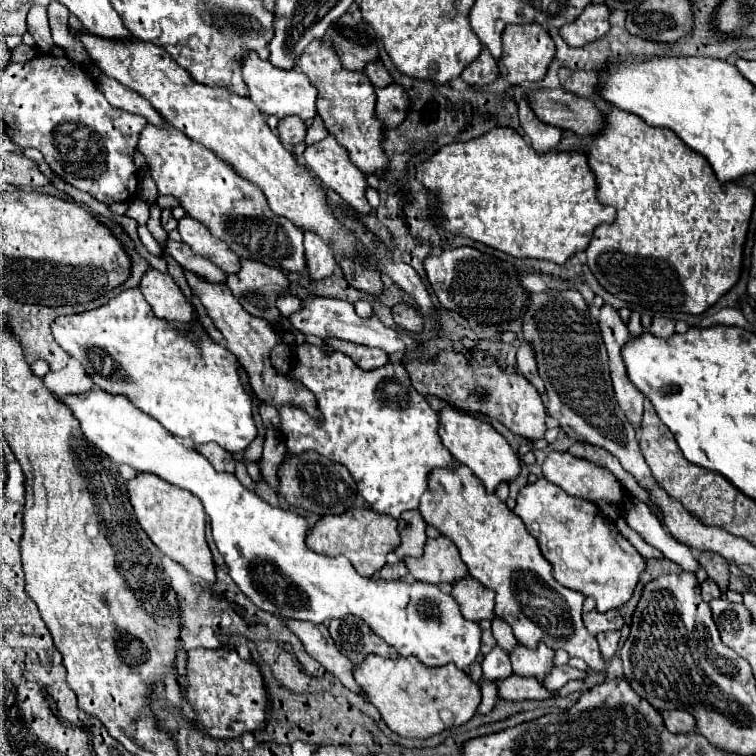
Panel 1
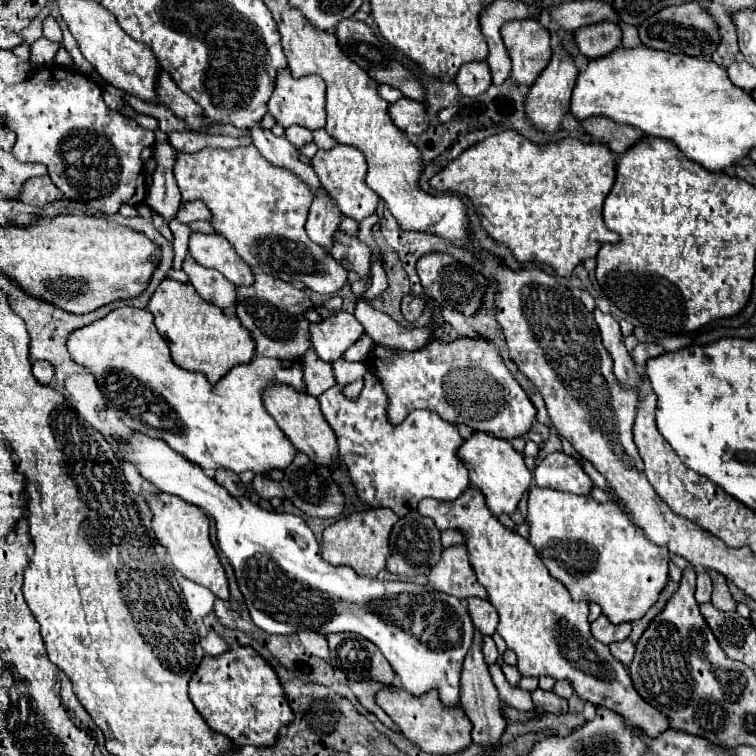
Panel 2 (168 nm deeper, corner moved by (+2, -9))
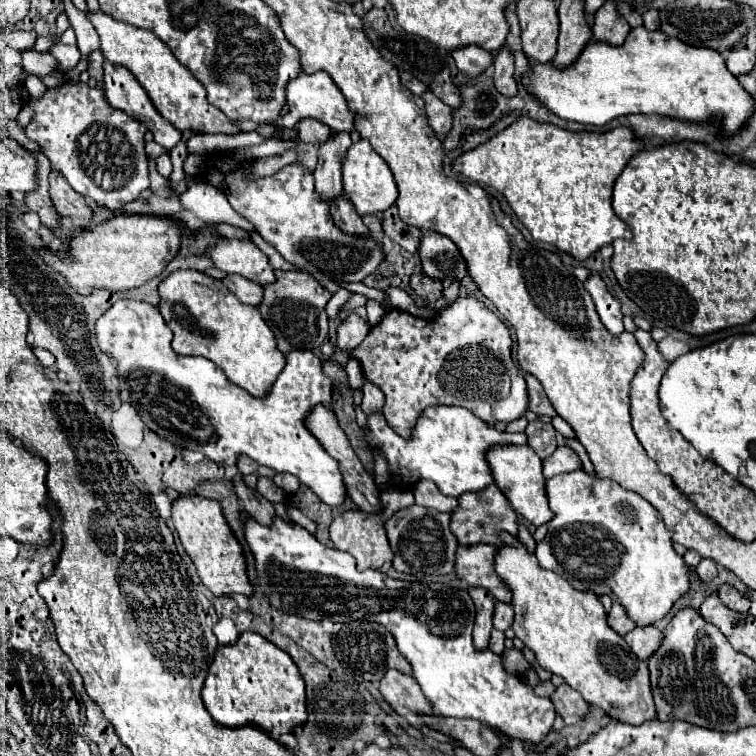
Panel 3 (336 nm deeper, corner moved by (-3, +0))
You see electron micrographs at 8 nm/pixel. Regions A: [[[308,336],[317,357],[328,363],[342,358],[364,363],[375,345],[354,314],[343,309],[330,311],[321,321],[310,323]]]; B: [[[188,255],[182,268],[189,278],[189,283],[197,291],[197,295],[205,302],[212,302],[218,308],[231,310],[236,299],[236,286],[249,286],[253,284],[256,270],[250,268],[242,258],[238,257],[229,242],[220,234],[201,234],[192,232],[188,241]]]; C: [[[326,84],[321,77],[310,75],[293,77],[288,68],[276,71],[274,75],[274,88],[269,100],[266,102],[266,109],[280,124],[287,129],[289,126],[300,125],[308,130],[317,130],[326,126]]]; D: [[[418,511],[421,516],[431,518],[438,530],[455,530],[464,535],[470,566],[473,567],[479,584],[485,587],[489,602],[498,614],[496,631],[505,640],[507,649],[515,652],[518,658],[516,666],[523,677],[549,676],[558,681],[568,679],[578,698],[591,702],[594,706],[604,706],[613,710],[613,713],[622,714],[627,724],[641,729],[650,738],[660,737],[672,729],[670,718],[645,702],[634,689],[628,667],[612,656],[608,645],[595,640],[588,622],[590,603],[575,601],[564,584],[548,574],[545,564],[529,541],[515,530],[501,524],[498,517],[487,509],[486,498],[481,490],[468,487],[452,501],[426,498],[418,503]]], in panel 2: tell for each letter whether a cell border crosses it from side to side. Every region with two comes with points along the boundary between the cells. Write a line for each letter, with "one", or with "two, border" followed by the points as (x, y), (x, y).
A: two, border (365, 333), (352, 345), (342, 357)
B: two, border (187, 255), (190, 255), (200, 265), (217, 269), (236, 285)
C: one
D: one

